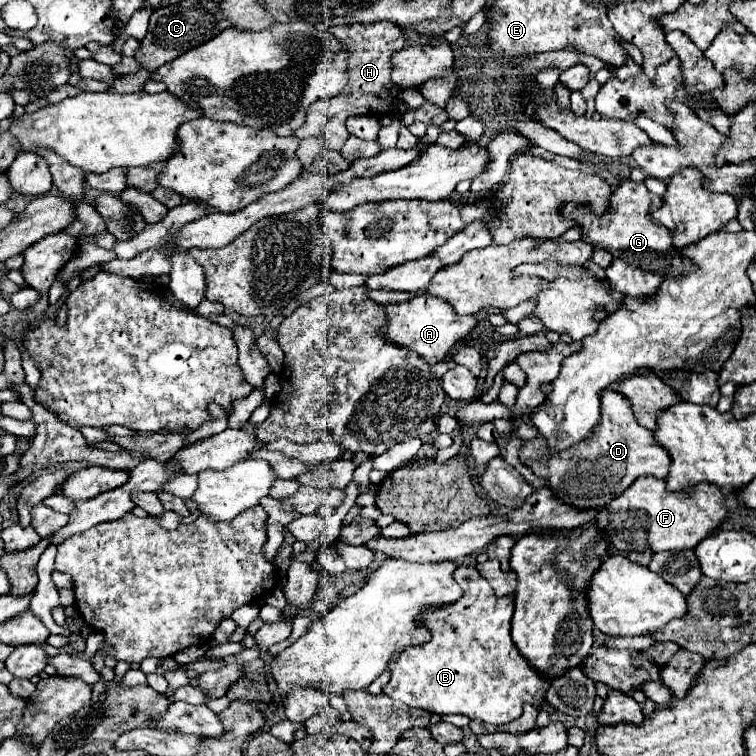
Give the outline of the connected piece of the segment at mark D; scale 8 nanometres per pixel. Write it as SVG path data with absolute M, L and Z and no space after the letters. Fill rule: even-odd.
M609 388L601 390L599 396L601 420L593 428L591 436L583 442L561 452L549 452L545 438L537 434L533 440L523 440L523 446L519 448L519 460L527 464L535 476L547 480L547 486L551 492L555 492L557 500L577 510L599 510L625 492L625 488L639 476L653 474L657 478L667 478L667 468L671 466L667 452L655 444L651 430L639 426L637 420L633 420L629 408L631 404L627 404L625 396L619 396Z

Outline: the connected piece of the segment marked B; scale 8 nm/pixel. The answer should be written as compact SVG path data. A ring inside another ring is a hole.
M459 566L453 576L455 582L463 588L463 596L447 606L427 606L423 610L419 622L431 632L431 640L401 654L401 668L391 670L391 680L383 686L383 694L431 714L465 714L471 720L481 720L493 726L507 724L519 718L525 702L539 706L545 700L545 692L551 682L543 680L543 676L529 668L527 660L519 656L511 640L513 598L497 598L487 580L483 580L471 566Z

